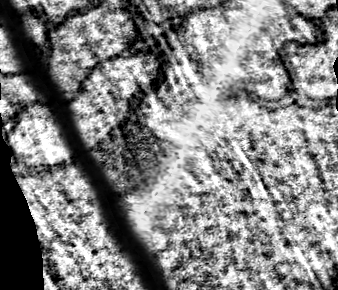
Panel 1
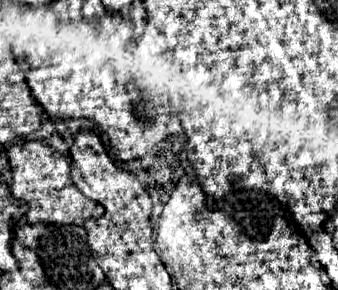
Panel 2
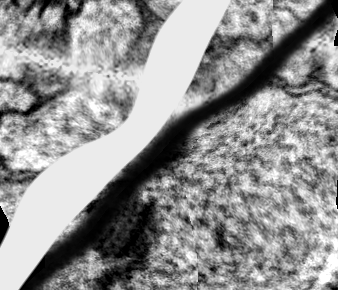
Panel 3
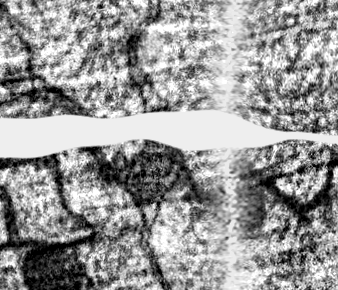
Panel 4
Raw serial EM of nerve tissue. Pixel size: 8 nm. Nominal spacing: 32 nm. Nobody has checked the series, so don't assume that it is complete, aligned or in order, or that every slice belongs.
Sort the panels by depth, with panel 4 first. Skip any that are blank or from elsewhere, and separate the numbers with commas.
4, 1, 3, 2

